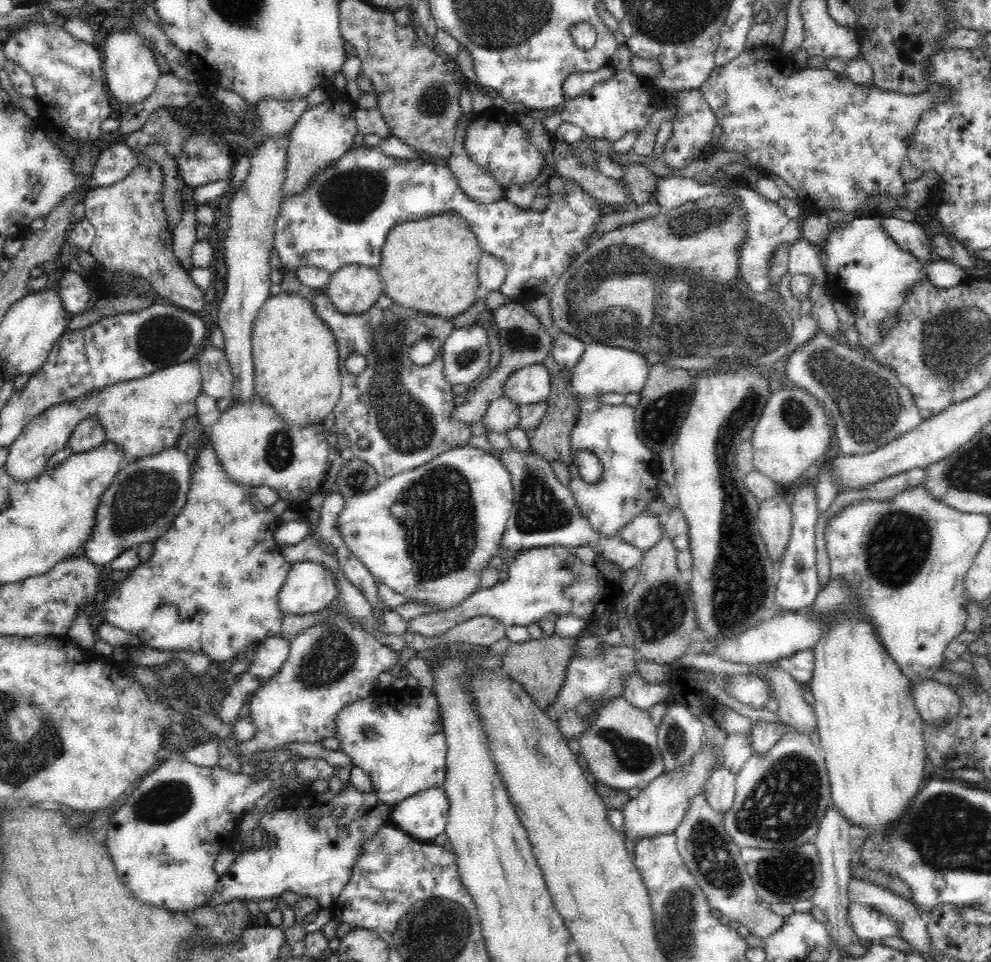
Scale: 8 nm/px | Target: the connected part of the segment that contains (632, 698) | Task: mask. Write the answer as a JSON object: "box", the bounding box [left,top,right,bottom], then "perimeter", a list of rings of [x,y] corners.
{"box":[622,676,671,710],"perimeter":[[[635,676],[627,680],[622,698],[628,700],[639,710],[648,710],[654,705],[665,702],[670,697],[671,688],[668,683],[649,684],[641,676]]]}

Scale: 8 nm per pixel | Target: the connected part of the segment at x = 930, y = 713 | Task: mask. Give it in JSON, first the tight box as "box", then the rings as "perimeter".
{"box":[912,679,960,725],"perimeter":[[[934,679],[912,685],[912,695],[916,709],[924,722],[924,725],[946,724],[950,718],[954,720],[956,713],[960,710],[960,701],[946,687]]]}

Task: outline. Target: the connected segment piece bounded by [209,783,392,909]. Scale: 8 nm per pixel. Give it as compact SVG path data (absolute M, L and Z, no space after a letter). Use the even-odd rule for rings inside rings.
M347 783L340 792L315 792L309 786L299 793L286 792L283 797L283 807L272 813L265 813L257 822L260 826L265 843L260 848L248 849L240 853L228 868L224 876L220 876L216 890L209 902L213 906L241 900L248 904L249 900L261 903L267 898L280 897L282 892L290 890L294 894L310 896L318 900L320 909L333 907L337 902L345 884L352 876L353 860L359 851L359 845L368 837L372 837L382 825L391 824L392 808L380 802L375 793L362 793ZM267 836L274 836L276 844L266 842Z

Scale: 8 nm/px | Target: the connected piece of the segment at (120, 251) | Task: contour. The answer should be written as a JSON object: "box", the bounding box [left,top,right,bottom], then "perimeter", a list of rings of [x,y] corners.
{"box":[83,124,207,312],"perimeter":[[[144,124],[140,130],[126,138],[126,145],[138,158],[132,173],[112,186],[90,190],[83,203],[86,207],[85,218],[95,229],[95,240],[88,250],[94,256],[94,260],[98,260],[110,270],[131,273],[131,276],[140,276],[150,281],[151,290],[154,290],[155,295],[172,301],[172,305],[188,311],[202,312],[207,305],[205,294],[178,263],[178,257],[172,249],[173,230],[166,213],[167,176],[163,164],[144,155],[148,146],[157,145],[164,147],[165,154],[170,158],[180,156],[182,159],[184,142],[190,138],[194,138],[192,130],[180,128],[178,124]]]}

